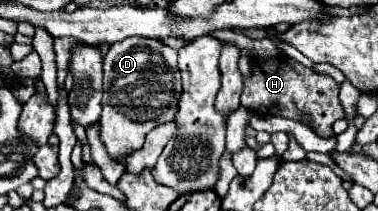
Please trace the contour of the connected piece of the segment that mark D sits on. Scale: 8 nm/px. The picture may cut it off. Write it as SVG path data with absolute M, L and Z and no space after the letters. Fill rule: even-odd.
M128 37L116 45L110 45L104 57L106 101L100 117L100 135L112 159L118 159L128 151L140 149L144 145L144 137L148 131L176 117L176 109L182 93L182 81L180 81L180 71L176 67L178 65L176 59L178 59L176 49L160 43L158 39ZM158 85L162 85L162 89L154 91Z

